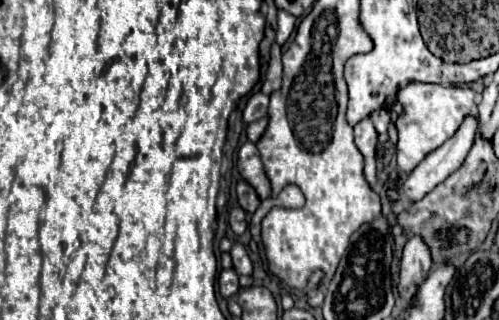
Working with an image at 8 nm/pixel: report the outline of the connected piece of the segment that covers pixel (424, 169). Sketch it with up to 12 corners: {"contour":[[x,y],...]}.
{"contour":[[477,115],[429,153],[403,183],[421,199],[461,167],[477,131]]}

